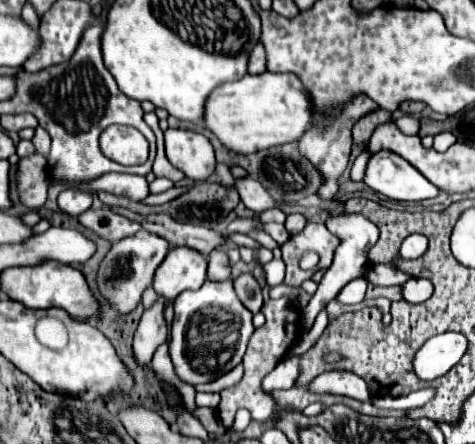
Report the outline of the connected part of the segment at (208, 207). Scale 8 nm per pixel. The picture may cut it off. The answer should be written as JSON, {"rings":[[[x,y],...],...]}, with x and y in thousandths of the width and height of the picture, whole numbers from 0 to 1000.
{"rings":[[[417,412],[408,417],[392,439],[379,439],[375,448],[358,453],[358,457],[345,457],[345,462],[333,462],[333,466],[312,466],[312,462],[299,462],[299,457],[286,457],[286,453],[274,453],[265,444],[244,444],[244,439],[232,439],[232,435],[206,435],[206,448],[223,462],[223,466],[265,466],[274,475],[286,475],[295,484],[316,484],[316,480],[354,480],[362,493],[379,498],[379,502],[404,502],[404,507],[429,507],[429,511],[446,511],[451,502],[476,493],[476,484],[484,475],[493,475],[493,466],[501,462],[505,444],[493,426],[472,426],[467,417],[459,412]]]}

